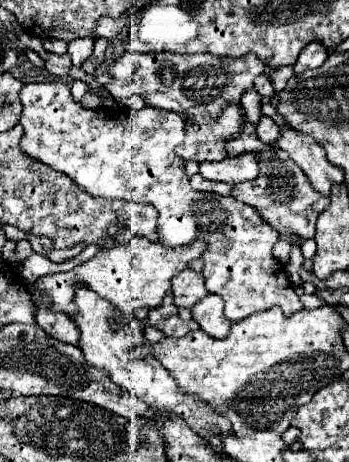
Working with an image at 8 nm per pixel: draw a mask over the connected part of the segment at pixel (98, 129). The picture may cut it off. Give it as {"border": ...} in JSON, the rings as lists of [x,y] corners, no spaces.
{"border":[[[54,81],[54,83],[26,83],[20,91],[22,101],[22,117],[20,125],[24,127],[24,137],[20,147],[30,157],[50,165],[52,169],[68,175],[80,189],[94,197],[106,199],[122,199],[122,201],[144,201],[156,207],[158,211],[158,239],[166,247],[188,245],[196,239],[208,241],[204,251],[204,279],[206,289],[224,299],[224,313],[230,321],[242,321],[244,317],[270,309],[274,305],[282,307],[284,313],[294,313],[302,309],[302,303],[288,281],[286,271],[274,259],[272,247],[278,241],[276,229],[262,221],[262,217],[250,205],[236,201],[232,195],[222,197],[216,193],[200,193],[194,191],[188,183],[188,175],[184,171],[184,159],[174,153],[174,147],[186,137],[186,123],[178,113],[166,113],[156,107],[144,107],[138,111],[130,109],[86,109],[78,103],[70,93],[70,83]]]}

